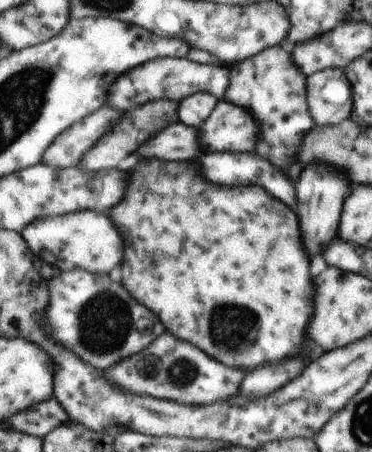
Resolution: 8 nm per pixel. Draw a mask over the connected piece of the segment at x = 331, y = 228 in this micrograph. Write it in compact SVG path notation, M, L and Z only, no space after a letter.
M308 167L300 173L296 181L296 215L300 219L300 231L302 231L302 243L308 253L308 257L322 255L322 249L328 247L328 243L336 237L342 205L344 205L344 195L348 191L348 183L342 175L328 171L328 167Z

